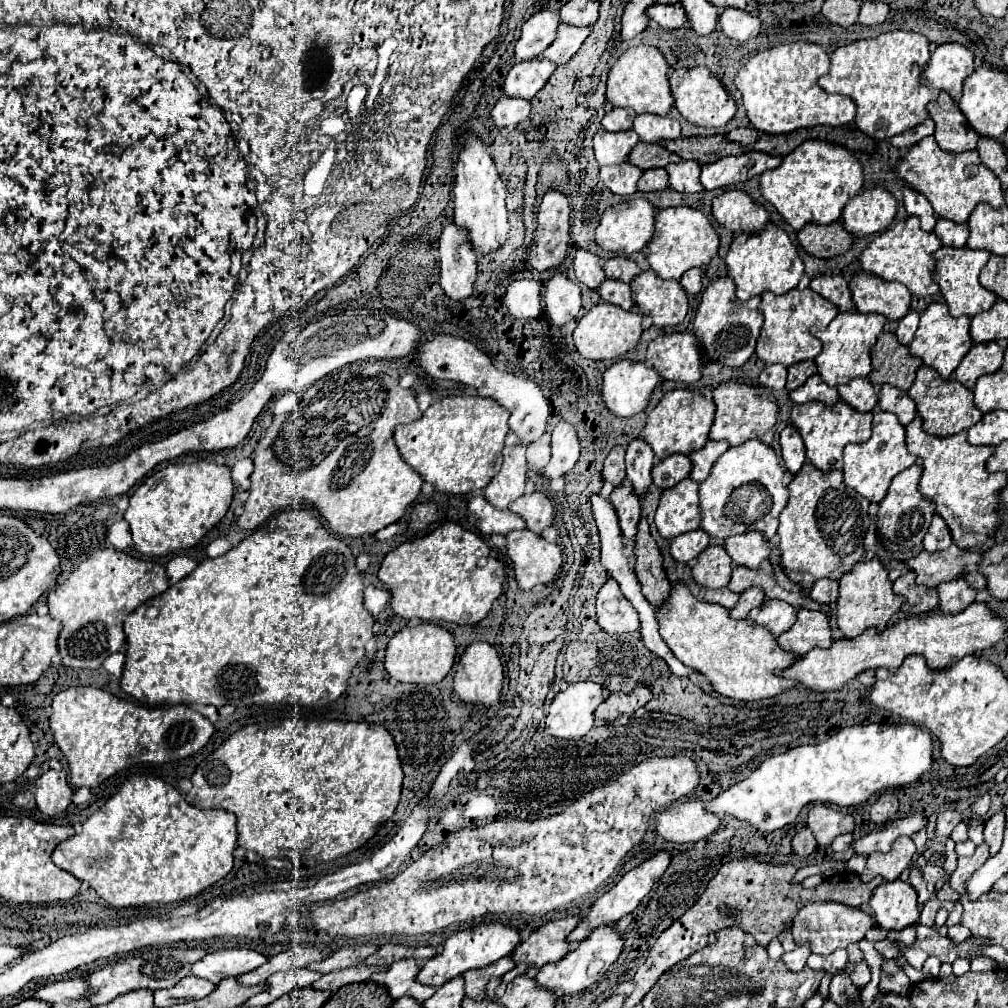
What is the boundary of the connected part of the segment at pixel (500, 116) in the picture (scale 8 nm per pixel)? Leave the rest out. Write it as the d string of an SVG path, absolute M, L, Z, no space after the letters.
M501 97L493 111L491 111L491 119L495 123L495 127L509 127L509 125L519 125L521 121L525 121L529 117L529 101L525 99L513 99L513 97Z

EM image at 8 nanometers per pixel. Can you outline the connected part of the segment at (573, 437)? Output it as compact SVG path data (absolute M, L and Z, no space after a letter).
M559 421L551 437L551 461L541 471L545 477L561 477L573 469L579 459L579 439L571 423Z

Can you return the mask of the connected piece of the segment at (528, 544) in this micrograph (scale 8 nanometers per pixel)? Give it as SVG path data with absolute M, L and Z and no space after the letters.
M529 529L507 535L507 555L513 561L513 571L519 589L527 591L527 577L537 577L541 583L551 583L561 567L561 547L545 541Z

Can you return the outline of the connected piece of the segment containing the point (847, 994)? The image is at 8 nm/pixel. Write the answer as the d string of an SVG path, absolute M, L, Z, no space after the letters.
M844 973L835 974L829 985L830 1000L837 1005L843 1005L857 990L858 988L853 985L848 975Z

